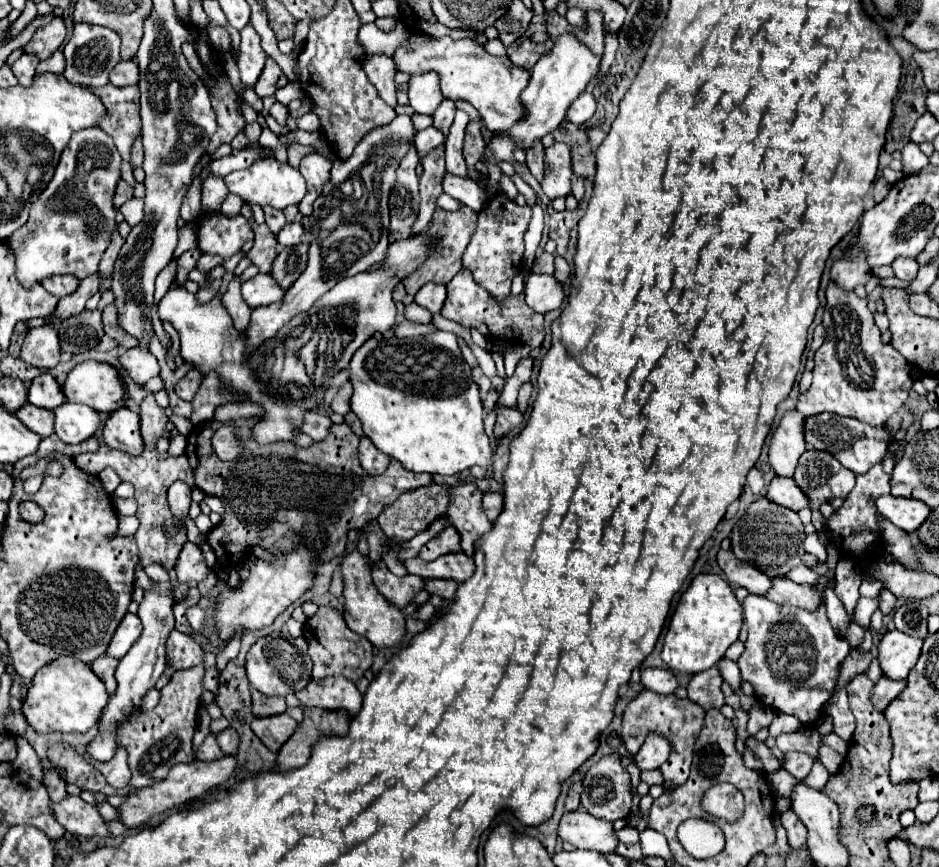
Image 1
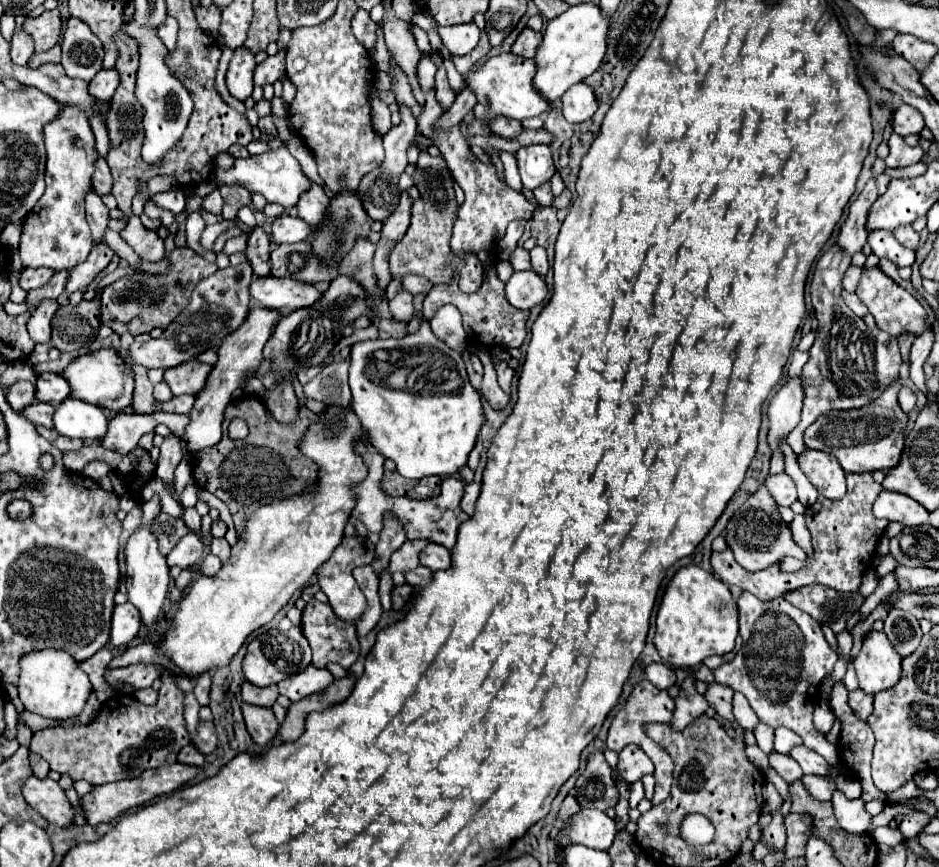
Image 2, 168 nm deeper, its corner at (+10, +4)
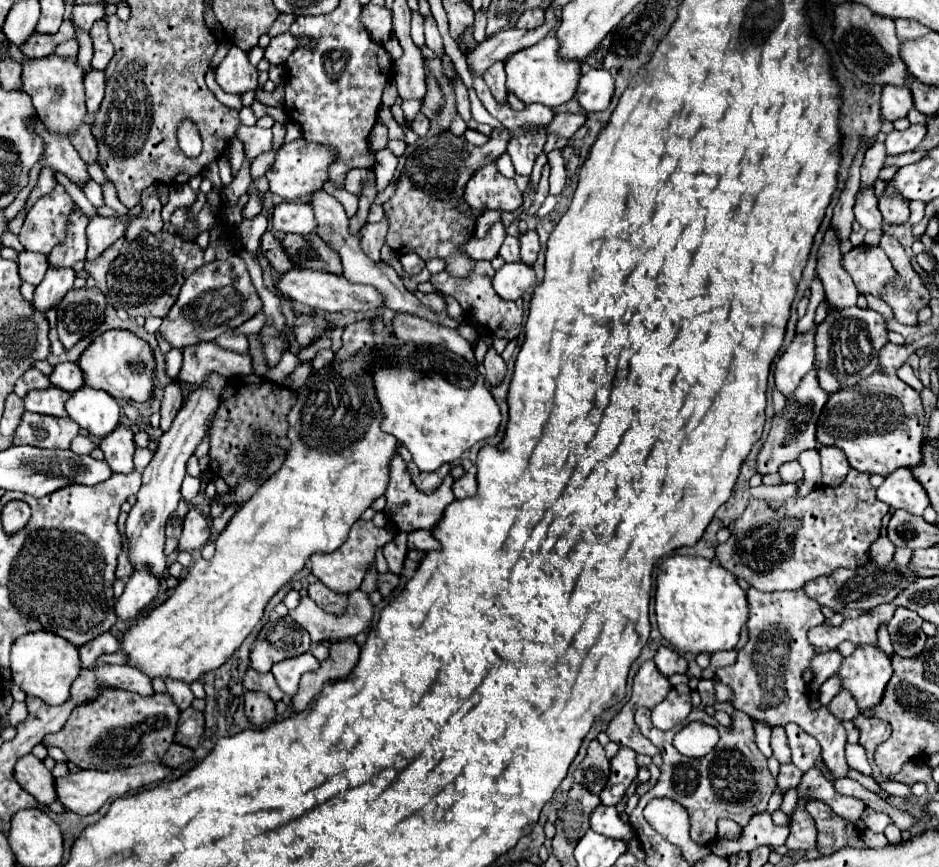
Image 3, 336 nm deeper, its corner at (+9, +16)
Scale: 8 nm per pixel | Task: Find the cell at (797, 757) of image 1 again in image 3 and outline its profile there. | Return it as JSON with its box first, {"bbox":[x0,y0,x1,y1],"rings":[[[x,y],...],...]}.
{"bbox":[777,764,801,794],"rings":[[[781,764],[779,774],[777,774],[777,788],[781,790],[781,794],[785,794],[791,788],[797,788],[801,782],[801,772],[799,768],[795,768],[795,764]]]}

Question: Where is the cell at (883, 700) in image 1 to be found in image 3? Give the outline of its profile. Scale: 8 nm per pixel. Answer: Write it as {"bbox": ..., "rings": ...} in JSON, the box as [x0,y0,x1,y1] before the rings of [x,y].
{"bbox":[827,690,859,722],"rings":[[[841,690],[827,706],[827,710],[839,720],[839,722],[847,722],[853,720],[855,716],[859,716],[859,708],[855,704],[855,700],[849,696],[849,692]]]}

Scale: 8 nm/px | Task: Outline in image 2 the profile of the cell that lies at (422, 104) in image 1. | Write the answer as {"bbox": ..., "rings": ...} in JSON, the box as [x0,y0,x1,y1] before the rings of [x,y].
{"bbox":[418,58,436,92],"rings":[[[420,58],[418,62],[418,84],[422,92],[434,90],[434,76],[436,76],[436,66],[430,58]]]}

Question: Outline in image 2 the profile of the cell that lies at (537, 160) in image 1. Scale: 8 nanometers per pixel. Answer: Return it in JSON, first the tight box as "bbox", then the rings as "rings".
{"bbox":[492,118,524,138],"rings":[[[498,118],[498,120],[494,120],[494,124],[492,124],[492,132],[498,134],[498,136],[506,136],[506,138],[520,136],[522,130],[524,130],[522,124],[516,122],[516,120],[510,120],[510,118]]]}

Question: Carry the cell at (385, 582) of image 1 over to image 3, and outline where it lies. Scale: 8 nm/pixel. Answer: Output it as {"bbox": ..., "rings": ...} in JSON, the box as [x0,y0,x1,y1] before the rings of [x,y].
{"bbox":[289,590,373,644],"rings":[[[357,590],[349,594],[345,612],[341,616],[335,616],[319,608],[309,596],[305,596],[301,598],[299,606],[289,612],[289,616],[311,634],[313,644],[321,644],[353,638],[363,632],[371,622],[373,606],[369,602],[369,596]]]}

